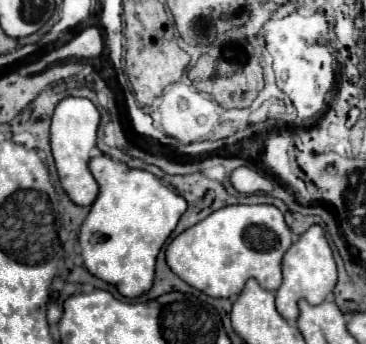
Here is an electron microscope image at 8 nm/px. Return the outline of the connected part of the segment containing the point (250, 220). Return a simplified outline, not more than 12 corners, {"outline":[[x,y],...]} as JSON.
{"outline":[[229,205],[179,233],[169,269],[209,297],[281,285],[291,231],[273,205]]}

